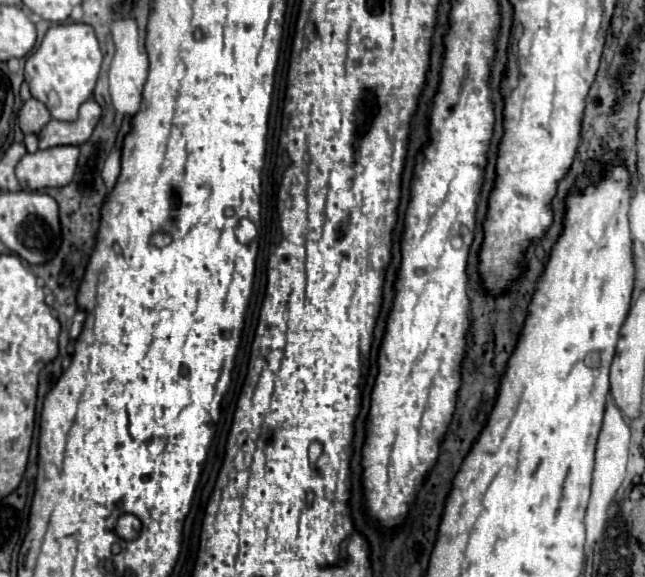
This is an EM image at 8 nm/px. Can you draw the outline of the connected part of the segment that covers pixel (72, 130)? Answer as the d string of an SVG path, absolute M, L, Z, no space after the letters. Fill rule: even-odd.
M86 100L82 106L80 106L80 114L76 120L72 122L60 122L60 120L50 120L44 130L40 130L38 138L40 138L40 148L46 150L46 148L52 148L52 146L62 146L62 144L84 144L96 122L100 120L102 116L102 110L98 106L96 100Z

